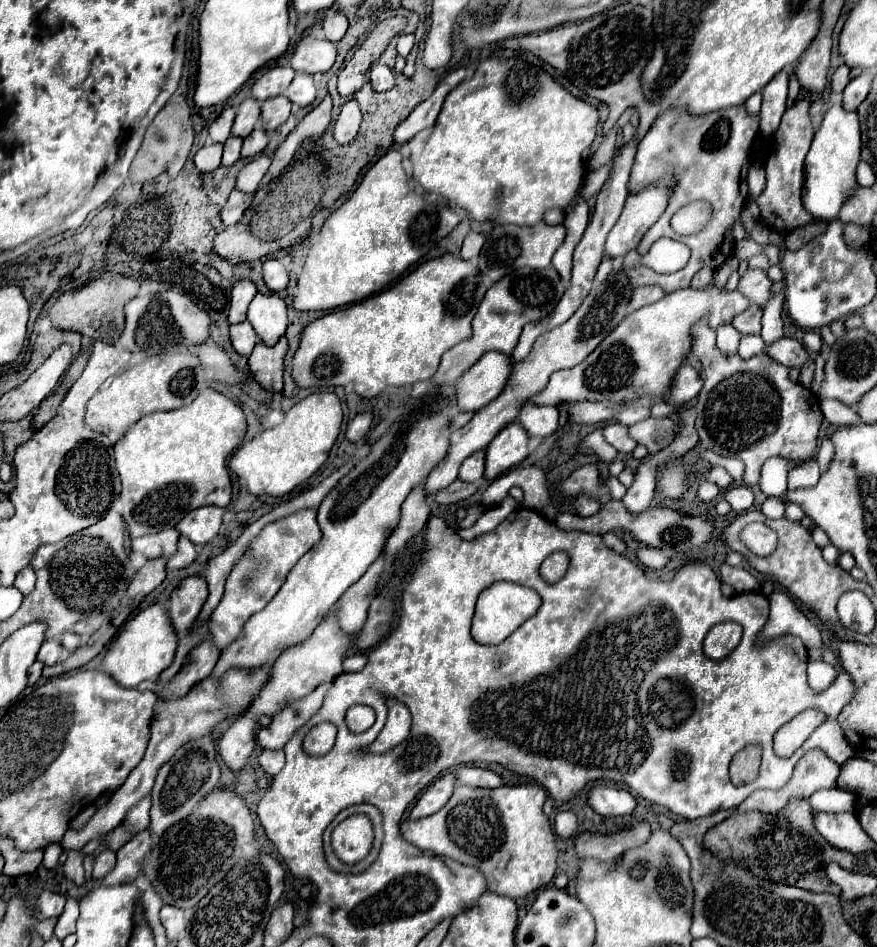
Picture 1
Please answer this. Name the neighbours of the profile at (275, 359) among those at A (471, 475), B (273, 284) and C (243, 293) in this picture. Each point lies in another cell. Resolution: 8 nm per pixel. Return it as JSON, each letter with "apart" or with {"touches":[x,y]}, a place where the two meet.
{"A":"apart","B":"apart","C":"apart"}

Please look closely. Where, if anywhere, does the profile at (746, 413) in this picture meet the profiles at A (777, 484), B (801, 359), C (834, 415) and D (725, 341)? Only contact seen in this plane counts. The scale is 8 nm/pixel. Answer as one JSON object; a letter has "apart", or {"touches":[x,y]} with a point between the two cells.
{"A":{"touches":[770,458]},"B":{"touches":[776,360]},"C":{"touches":[820,409]},"D":{"touches":[719,349]}}

